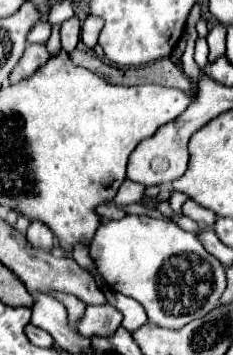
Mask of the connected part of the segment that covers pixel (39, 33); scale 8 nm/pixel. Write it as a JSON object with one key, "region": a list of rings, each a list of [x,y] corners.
{"region":[[[43,21],[41,25],[37,25],[37,27],[33,27],[33,31],[29,31],[29,43],[41,43],[41,45],[45,45],[47,41],[49,41],[49,37],[51,37],[51,25],[47,23],[47,21]]]}

